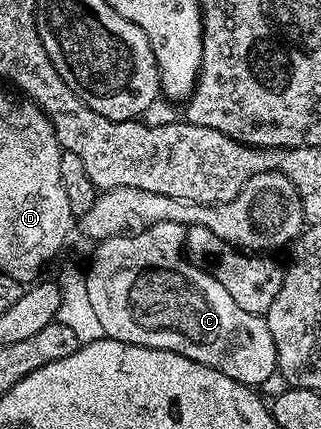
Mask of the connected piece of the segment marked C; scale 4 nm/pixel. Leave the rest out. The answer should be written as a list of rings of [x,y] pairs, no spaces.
[[[148,229],[130,235],[114,235],[108,239],[102,240],[98,244],[95,256],[91,259],[91,268],[86,268],[86,277],[88,281],[88,291],[90,304],[93,305],[94,312],[97,313],[98,320],[104,329],[106,338],[116,339],[122,343],[132,343],[142,347],[152,347],[153,349],[165,349],[173,353],[181,353],[201,365],[209,365],[217,369],[217,373],[225,373],[225,377],[233,377],[233,381],[241,381],[246,387],[259,389],[267,377],[277,371],[277,349],[273,345],[273,333],[269,333],[269,325],[266,318],[262,315],[245,313],[233,297],[229,297],[229,292],[221,286],[221,281],[217,281],[209,273],[205,273],[199,267],[195,266],[185,254],[185,235],[179,229]]]

